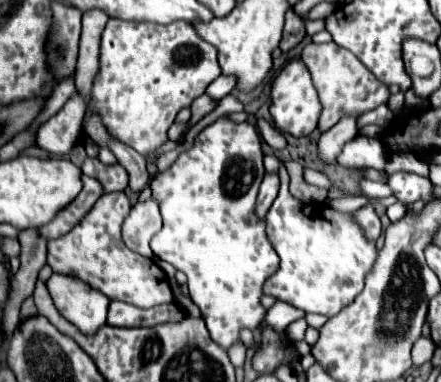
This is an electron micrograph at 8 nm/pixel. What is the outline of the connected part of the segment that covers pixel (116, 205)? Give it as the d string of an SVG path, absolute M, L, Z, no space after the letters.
M125 192L103 194L79 220L79 224L75 224L67 234L59 236L57 240L49 240L47 264L55 274L79 278L111 300L123 300L139 308L151 308L171 302L173 294L165 272L155 264L155 260L129 250L121 242L119 228L129 208L131 204Z

